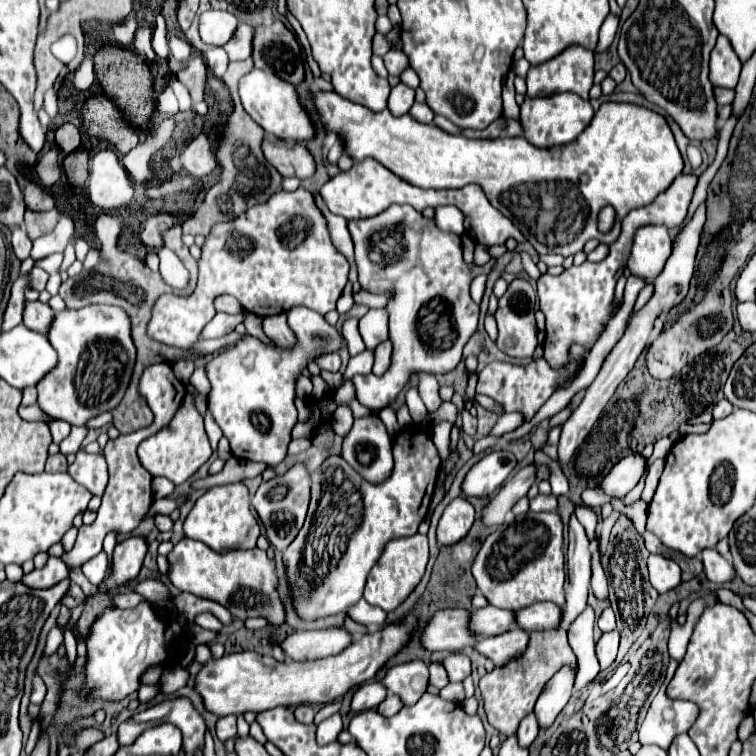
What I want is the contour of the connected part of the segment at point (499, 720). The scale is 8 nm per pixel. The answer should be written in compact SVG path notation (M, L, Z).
M563 628L534 631L529 636L531 636L531 644L529 644L527 652L521 658L511 660L509 664L505 664L501 668L495 668L493 672L485 674L479 680L479 688L481 688L481 694L483 694L483 704L485 704L487 720L503 736L513 736L517 732L519 722L527 714L533 712L533 704L535 704L537 696L543 690L543 684L559 668L563 668L563 666L577 668L577 658L575 658L573 650L567 644L567 636L565 636Z

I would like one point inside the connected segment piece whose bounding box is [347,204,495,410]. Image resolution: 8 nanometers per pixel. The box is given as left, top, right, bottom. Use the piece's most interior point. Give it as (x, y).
(400, 252)

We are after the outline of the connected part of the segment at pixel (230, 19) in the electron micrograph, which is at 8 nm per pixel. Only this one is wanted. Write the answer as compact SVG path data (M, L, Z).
M209 10L201 14L199 22L199 34L207 44L223 46L231 40L231 36L237 30L237 16L225 10Z

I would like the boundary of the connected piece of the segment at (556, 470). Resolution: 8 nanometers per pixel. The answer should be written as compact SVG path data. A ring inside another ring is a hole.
M542 449L535 450L534 461L536 463L546 464L547 468L549 468L549 484L553 488L553 494L555 496L567 494L567 488L569 486L567 486L567 478L563 474L563 470L559 468L559 462L553 460L553 458L549 458ZM539 456L541 456L541 460L539 460Z

